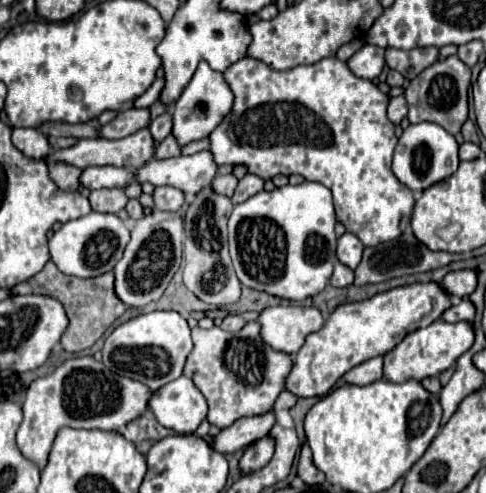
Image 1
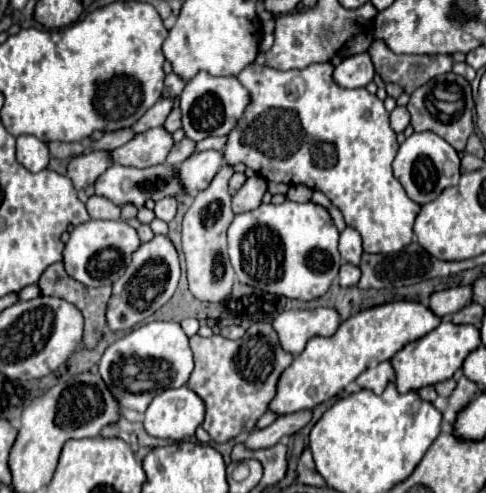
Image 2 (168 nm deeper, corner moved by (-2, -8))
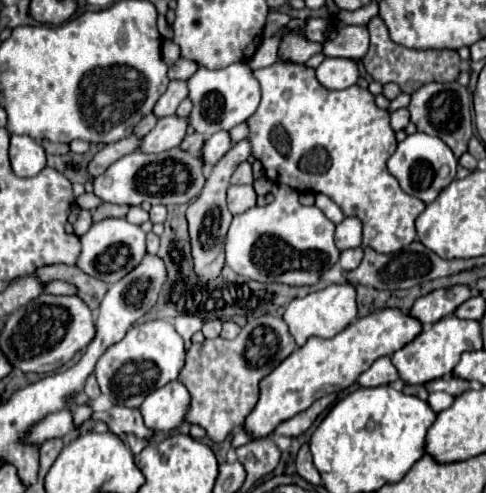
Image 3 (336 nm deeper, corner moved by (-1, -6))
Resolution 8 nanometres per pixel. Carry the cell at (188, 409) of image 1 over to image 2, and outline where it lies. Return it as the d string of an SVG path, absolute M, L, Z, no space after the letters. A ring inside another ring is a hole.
M187 386L171 388L153 398L145 410L145 430L155 438L183 440L191 438L203 422L205 406Z

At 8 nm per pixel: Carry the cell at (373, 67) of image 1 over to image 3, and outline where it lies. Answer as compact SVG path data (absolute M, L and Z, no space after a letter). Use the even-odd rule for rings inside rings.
M324 58L316 68L316 78L328 90L344 90L358 82L360 70L352 58Z

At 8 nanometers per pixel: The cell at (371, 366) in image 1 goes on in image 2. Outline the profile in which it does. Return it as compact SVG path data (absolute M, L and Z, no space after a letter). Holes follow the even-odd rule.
M381 362L379 366L365 370L355 382L361 388L367 388L367 390L373 390L375 394L381 394L391 380L395 380L395 372L393 372L391 362Z

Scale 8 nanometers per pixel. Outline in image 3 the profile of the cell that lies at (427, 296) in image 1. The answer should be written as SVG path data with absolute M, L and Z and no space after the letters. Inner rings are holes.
M384 308L370 312L368 316L356 318L334 338L310 338L302 348L292 352L272 374L260 382L260 400L246 418L244 428L256 438L266 438L282 422L294 414L306 410L318 398L346 390L352 386L362 372L366 372L374 360L392 356L396 350L412 342L422 332L422 322L400 308Z

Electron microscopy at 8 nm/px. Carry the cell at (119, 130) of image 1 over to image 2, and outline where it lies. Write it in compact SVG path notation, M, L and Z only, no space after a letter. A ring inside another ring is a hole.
M161 98L161 100L157 100L157 104L153 104L143 114L143 118L133 126L133 130L139 134L139 132L145 132L149 128L161 126L167 120L167 116L171 114L171 110L173 110L173 98Z

